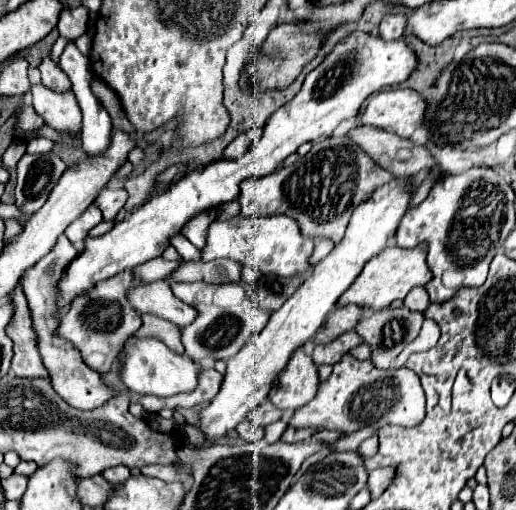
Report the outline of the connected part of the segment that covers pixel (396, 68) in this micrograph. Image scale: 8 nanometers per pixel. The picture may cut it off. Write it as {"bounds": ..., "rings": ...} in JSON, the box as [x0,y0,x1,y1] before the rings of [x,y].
{"bounds":[58,32,418,308],"rings":[[[352,32],[346,42],[338,44],[324,58],[324,62],[306,76],[302,90],[268,118],[264,134],[254,150],[248,150],[236,160],[222,158],[208,164],[206,168],[192,170],[184,176],[184,180],[178,180],[176,184],[168,186],[166,192],[150,198],[104,236],[86,238],[84,252],[74,258],[74,262],[64,272],[64,278],[60,280],[58,306],[66,308],[70,300],[76,298],[76,294],[90,290],[92,286],[96,286],[96,282],[112,278],[122,270],[132,270],[134,266],[140,266],[156,256],[162,256],[162,252],[170,246],[170,240],[180,234],[190,218],[208,208],[236,200],[240,182],[272,174],[284,158],[296,152],[300,144],[314,142],[320,136],[330,136],[342,120],[356,118],[362,102],[370,94],[380,92],[388,86],[402,84],[412,74],[416,64],[418,60],[404,38],[396,42],[384,42],[378,32]]]}

